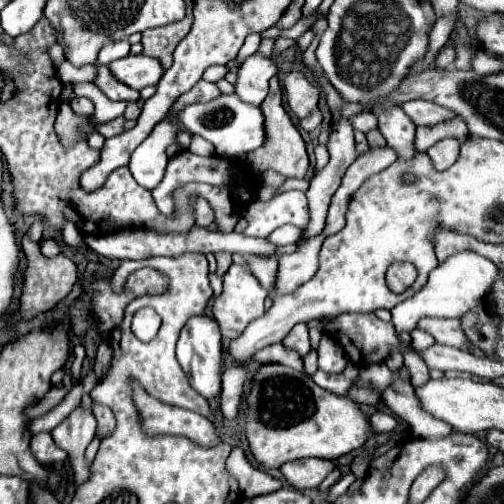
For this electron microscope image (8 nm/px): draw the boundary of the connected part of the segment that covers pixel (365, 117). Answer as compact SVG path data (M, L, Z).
M357 113L349 119L349 123L353 125L353 129L359 129L359 131L367 133L373 127L377 127L377 117L373 117L373 113Z

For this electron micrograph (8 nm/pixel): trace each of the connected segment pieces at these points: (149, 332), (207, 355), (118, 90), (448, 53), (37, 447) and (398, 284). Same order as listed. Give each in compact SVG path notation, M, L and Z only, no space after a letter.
M143 307L133 317L133 327L131 329L141 341L151 341L157 335L159 327L161 327L161 317L151 307Z
M193 317L181 331L177 341L177 359L189 377L189 385L205 399L213 399L221 393L221 369L223 369L223 343L217 321L211 317Z
M99 65L99 73L97 73L97 81L95 85L111 99L111 101L139 101L140 93L135 89L129 89L127 85L121 85L115 77L111 77L109 67L107 65Z
M449 46L441 49L439 55L435 60L435 64L438 68L446 68L449 64L451 64L456 57L455 50Z
M49 433L33 435L31 449L33 449L33 455L37 457L37 461L41 461L43 465L55 465L59 461L65 461L65 451L61 451L55 445L55 441Z
M399 263L399 265L391 265L391 267L389 267L387 285L389 285L395 293L405 291L413 281L415 281L415 269L413 269L409 263Z

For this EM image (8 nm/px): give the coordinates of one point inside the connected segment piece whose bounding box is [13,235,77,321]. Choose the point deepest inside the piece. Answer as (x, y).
(48, 280)

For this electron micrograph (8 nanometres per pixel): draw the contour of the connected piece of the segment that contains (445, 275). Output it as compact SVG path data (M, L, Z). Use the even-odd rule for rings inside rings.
M461 251L453 257L449 257L445 263L435 267L429 273L427 283L409 299L399 303L393 313L393 325L395 331L413 331L423 317L449 317L449 319L461 319L465 313L477 309L483 305L487 295L493 291L495 283L501 279L501 271L491 263L489 259L473 253L473 251Z

